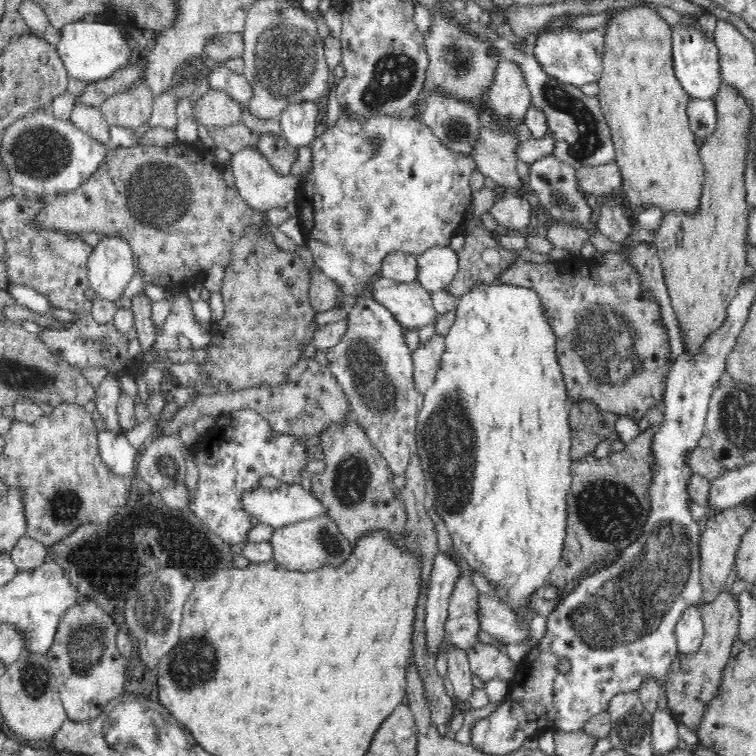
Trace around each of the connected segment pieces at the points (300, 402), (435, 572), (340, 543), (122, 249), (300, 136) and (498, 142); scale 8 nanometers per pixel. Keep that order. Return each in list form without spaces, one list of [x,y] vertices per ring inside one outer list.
[[[313,357],[300,359],[287,370],[287,379],[283,385],[272,387],[260,385],[251,389],[239,391],[202,394],[195,402],[188,401],[184,407],[176,407],[174,417],[162,417],[154,424],[154,435],[170,436],[180,432],[184,425],[192,425],[196,420],[205,416],[218,417],[237,409],[250,409],[264,417],[274,432],[293,435],[298,440],[313,437],[320,432],[326,422],[340,422],[344,416],[350,416],[348,402],[342,387],[327,365],[320,365]]]
[[[438,552],[428,578],[425,602],[427,645],[434,653],[438,650],[444,632],[450,595],[460,576],[462,576],[460,566],[454,560],[454,556],[446,556]]]
[[[314,516],[314,518],[306,518],[300,522],[292,522],[292,524],[276,528],[274,534],[270,536],[270,544],[275,561],[293,571],[316,570],[326,562],[338,566],[340,562],[344,562],[346,556],[351,554],[352,546],[352,543],[340,533],[336,523],[328,516]]]
[[[103,234],[87,261],[89,287],[106,301],[119,301],[138,270],[131,243],[119,234]]]
[[[317,101],[295,102],[278,117],[282,136],[292,147],[310,146],[313,142],[318,111]]]
[[[482,102],[482,116],[481,116],[481,131],[479,139],[477,140],[476,146],[473,150],[473,159],[476,163],[476,168],[480,171],[485,177],[490,177],[498,186],[503,188],[522,188],[522,182],[520,181],[520,176],[516,170],[516,164],[518,159],[514,157],[514,148],[516,144],[519,143],[518,138],[515,136],[516,132],[508,133],[508,131],[502,131],[500,127],[496,127],[492,123],[492,119],[483,113],[483,102]]]

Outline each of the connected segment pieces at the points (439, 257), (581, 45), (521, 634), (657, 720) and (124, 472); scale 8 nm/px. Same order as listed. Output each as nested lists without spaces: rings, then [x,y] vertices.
[[[450,245],[432,246],[416,260],[417,282],[430,294],[445,290],[459,270],[458,255]]]
[[[603,29],[548,31],[537,38],[531,52],[542,65],[542,69],[560,82],[577,87],[597,82],[603,72],[602,50],[604,50]]]
[[[479,594],[481,630],[505,644],[524,642],[530,634],[530,617],[521,616],[496,595]]]
[[[657,710],[652,714],[651,735],[653,753],[660,755],[677,748],[679,744],[678,725],[668,710]]]
[[[100,430],[97,434],[100,459],[118,476],[134,476],[138,449],[129,443],[123,431]]]

